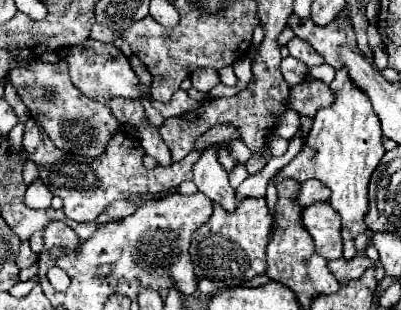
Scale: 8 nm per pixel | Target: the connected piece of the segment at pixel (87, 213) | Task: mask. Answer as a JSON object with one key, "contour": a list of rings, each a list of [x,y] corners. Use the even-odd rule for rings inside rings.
{"contour":[[[29,119],[25,123],[25,135],[23,135],[23,147],[27,151],[27,157],[35,161],[39,169],[39,177],[43,183],[51,189],[53,195],[59,195],[63,199],[63,211],[73,221],[93,221],[97,219],[113,201],[129,199],[131,195],[157,195],[165,193],[179,183],[193,179],[191,165],[195,163],[195,157],[199,157],[199,151],[191,151],[185,159],[173,163],[171,167],[155,167],[153,171],[147,171],[143,165],[143,147],[137,137],[131,137],[123,129],[117,131],[111,141],[107,143],[107,149],[99,157],[81,157],[81,159],[69,159],[65,151],[57,149],[51,139],[43,133],[43,129]]]}

